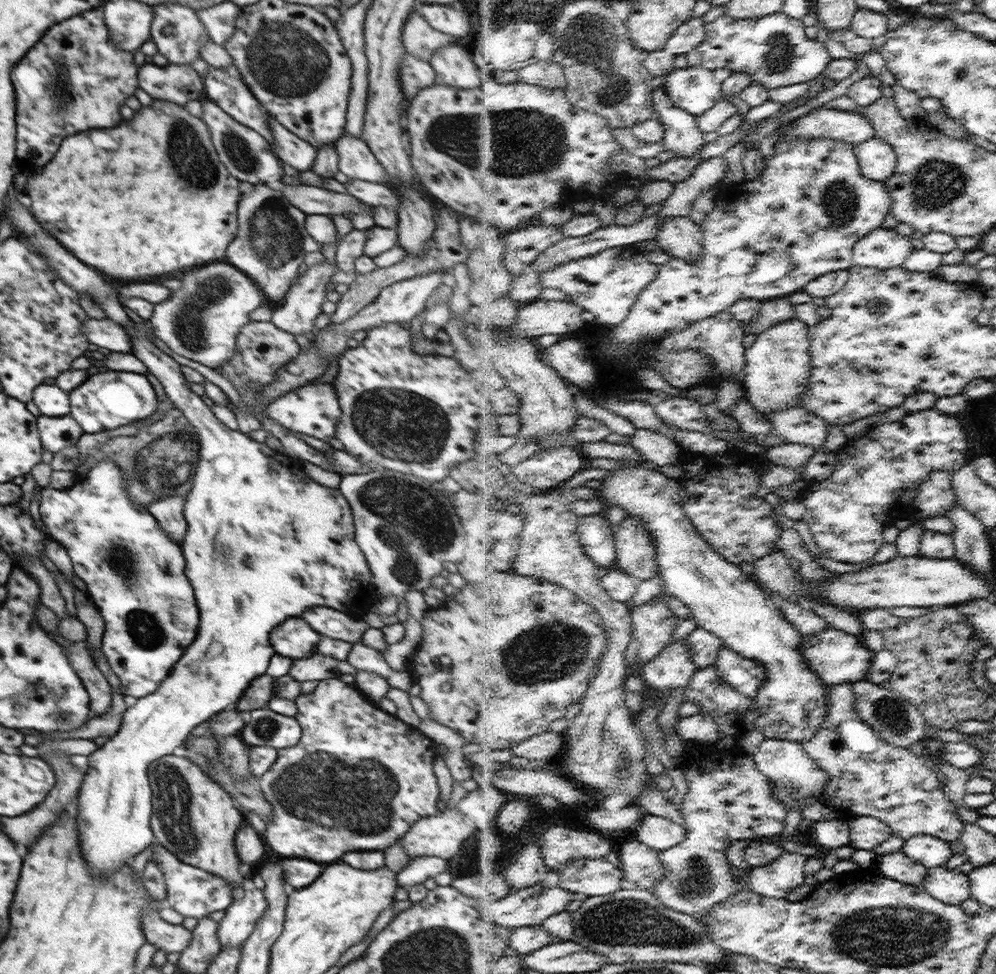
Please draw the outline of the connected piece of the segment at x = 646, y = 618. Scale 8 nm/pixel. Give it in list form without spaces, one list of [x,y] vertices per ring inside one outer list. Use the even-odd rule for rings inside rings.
[[[660,596],[648,604],[635,607],[633,620],[635,639],[641,644],[638,656],[649,662],[673,643],[681,618],[672,611],[670,603]]]

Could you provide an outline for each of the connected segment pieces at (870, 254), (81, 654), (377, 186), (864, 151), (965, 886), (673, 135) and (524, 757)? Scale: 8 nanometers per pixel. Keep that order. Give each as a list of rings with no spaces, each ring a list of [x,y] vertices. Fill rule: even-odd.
[[[878,228],[857,244],[855,262],[881,269],[902,267],[918,247],[915,239],[899,234],[895,228]]]
[[[73,642],[72,646],[65,650],[72,668],[76,670],[78,678],[82,680],[82,684],[89,694],[92,716],[102,716],[102,713],[112,705],[112,692],[108,680],[96,667],[92,655],[83,642]]]
[[[349,179],[345,186],[348,193],[367,205],[394,207],[396,210],[400,205],[400,196],[394,194],[386,184]]]
[[[876,136],[857,146],[856,153],[866,177],[888,181],[898,170],[898,151],[886,139]]]
[[[945,865],[927,868],[924,888],[936,899],[948,904],[959,904],[964,898],[970,898],[971,884],[968,875],[957,869],[948,869]]]
[[[661,81],[658,84],[658,88],[654,92],[655,108],[657,111],[657,117],[664,122],[666,126],[666,138],[664,140],[664,146],[670,151],[678,152],[678,156],[682,157],[694,157],[706,147],[706,134],[704,130],[700,128],[699,115],[692,114],[677,106],[669,96],[668,87],[666,87],[665,81]]]
[[[551,730],[544,735],[532,736],[516,746],[508,758],[520,762],[544,763],[552,759],[562,748],[566,748],[565,734]]]

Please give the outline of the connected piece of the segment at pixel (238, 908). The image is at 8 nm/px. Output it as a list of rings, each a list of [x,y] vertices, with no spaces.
[[[256,887],[252,890],[242,890],[226,910],[226,916],[219,922],[218,932],[216,933],[222,949],[242,947],[243,943],[252,935],[252,931],[255,930],[255,925],[266,913],[267,907],[268,901],[266,901],[262,889]]]

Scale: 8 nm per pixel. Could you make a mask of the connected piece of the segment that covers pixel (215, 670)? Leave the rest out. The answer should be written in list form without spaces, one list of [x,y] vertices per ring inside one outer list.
[[[134,334],[132,338],[136,338],[132,342],[134,343],[132,354],[144,363],[144,366],[150,370],[150,373],[156,376],[164,387],[168,398],[172,401],[173,408],[182,411],[187,418],[187,422],[197,431],[199,460],[192,478],[192,487],[189,488],[189,492],[187,493],[185,510],[183,511],[187,520],[187,531],[181,547],[185,558],[185,576],[193,586],[196,604],[198,605],[199,631],[192,644],[180,657],[180,660],[174,664],[170,674],[158,686],[158,690],[155,690],[152,694],[148,694],[148,696],[138,698],[132,708],[127,708],[122,717],[122,724],[116,731],[116,734],[109,737],[96,752],[92,752],[89,756],[89,767],[85,773],[84,780],[82,780],[82,786],[78,790],[78,796],[74,800],[73,808],[75,809],[76,825],[78,825],[78,837],[81,838],[80,849],[82,849],[82,857],[86,856],[84,859],[88,863],[88,871],[96,874],[96,877],[108,877],[108,873],[118,871],[122,865],[131,863],[136,854],[142,852],[142,850],[157,840],[157,836],[154,836],[152,827],[150,826],[150,818],[154,818],[155,807],[154,796],[152,796],[152,789],[147,775],[149,764],[152,764],[152,761],[163,756],[172,755],[175,749],[182,746],[183,742],[186,742],[188,736],[201,730],[202,724],[237,703],[243,692],[250,686],[250,682],[256,676],[262,676],[266,672],[268,662],[274,656],[274,648],[270,646],[270,632],[272,632],[272,628],[276,628],[286,618],[290,618],[288,614],[302,614],[302,612],[311,609],[312,606],[340,610],[340,612],[346,613],[348,616],[354,618],[354,620],[362,621],[364,616],[372,610],[377,598],[373,583],[371,582],[372,576],[366,563],[366,558],[355,541],[355,526],[349,503],[344,499],[339,490],[323,486],[310,479],[302,470],[302,462],[299,460],[295,461],[286,454],[271,450],[265,443],[260,444],[260,442],[252,440],[252,438],[249,438],[242,432],[227,428],[226,425],[216,418],[210,407],[202,401],[200,395],[197,395],[190,389],[189,383],[184,378],[180,370],[181,365],[178,362],[174,361],[172,357],[168,356],[160,348],[156,348],[148,338],[142,338],[142,334],[140,336]]]

